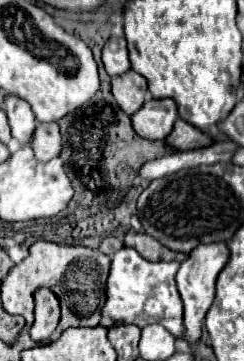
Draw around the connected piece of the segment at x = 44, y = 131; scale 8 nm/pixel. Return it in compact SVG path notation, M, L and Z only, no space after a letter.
M49 122L49 124L37 124L31 148L35 152L35 158L45 162L53 160L61 154L61 134L59 134L59 124Z

